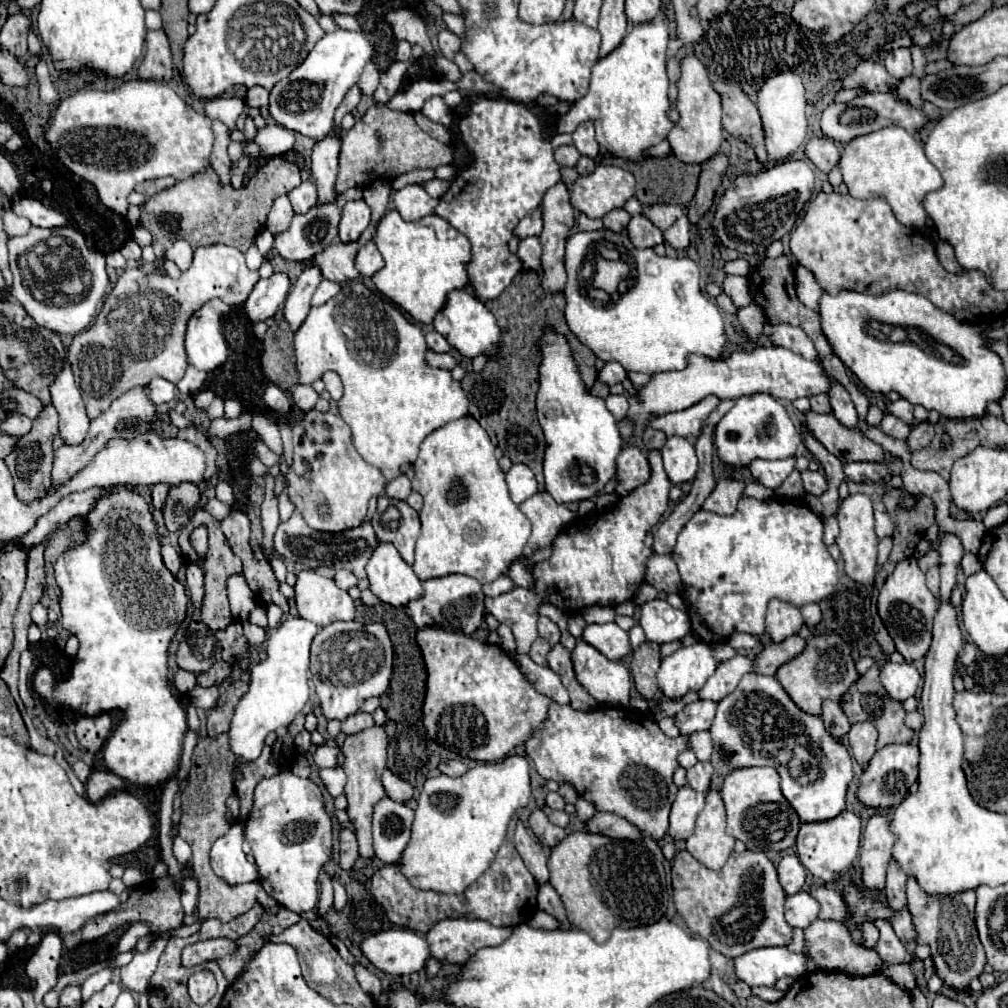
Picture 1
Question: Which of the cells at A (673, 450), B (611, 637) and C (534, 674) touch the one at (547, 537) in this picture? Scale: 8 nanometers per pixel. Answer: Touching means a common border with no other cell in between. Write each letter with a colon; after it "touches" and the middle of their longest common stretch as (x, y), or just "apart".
A: apart
B: apart
C: apart

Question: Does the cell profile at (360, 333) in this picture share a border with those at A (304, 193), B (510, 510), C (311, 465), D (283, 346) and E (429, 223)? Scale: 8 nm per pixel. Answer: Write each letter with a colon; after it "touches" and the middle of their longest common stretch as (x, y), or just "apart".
A: apart
B: touches (433, 431)
C: touches (356, 448)
D: touches (295, 359)
E: touches (400, 309)

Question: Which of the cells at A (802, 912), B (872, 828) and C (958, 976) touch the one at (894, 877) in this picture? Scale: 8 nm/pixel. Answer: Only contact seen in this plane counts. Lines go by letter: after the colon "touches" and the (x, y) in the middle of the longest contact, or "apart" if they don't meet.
A: apart
B: touches (885, 873)
C: touches (905, 891)

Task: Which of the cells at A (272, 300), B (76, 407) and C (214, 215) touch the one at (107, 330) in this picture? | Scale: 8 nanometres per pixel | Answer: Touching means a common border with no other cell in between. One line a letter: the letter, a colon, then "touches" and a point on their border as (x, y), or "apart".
A: touches (250, 293)
B: touches (73, 374)
C: touches (221, 243)

